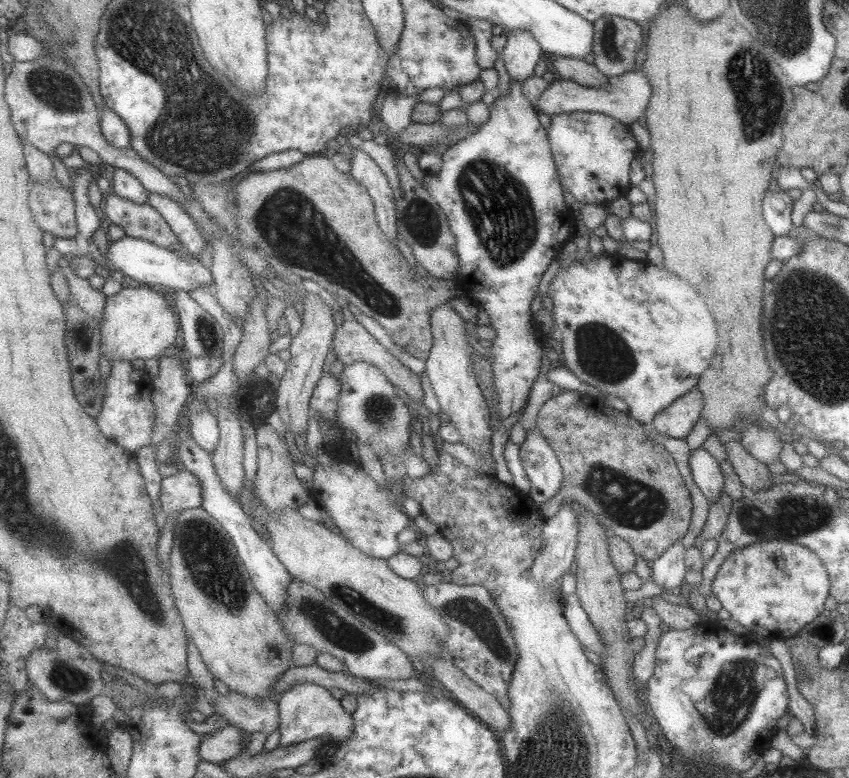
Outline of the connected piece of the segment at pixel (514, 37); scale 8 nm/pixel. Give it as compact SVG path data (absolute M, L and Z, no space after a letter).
M523 30L506 32L506 43L501 53L508 77L521 83L534 75L537 61L544 56L533 36Z

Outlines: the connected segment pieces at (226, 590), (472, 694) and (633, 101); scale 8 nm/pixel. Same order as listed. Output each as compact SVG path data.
M200 506L197 508L183 509L177 513L175 518L175 524L173 524L173 544L171 544L171 552L169 552L169 584L171 587L171 594L174 598L176 609L184 626L184 631L189 634L189 638L199 651L201 660L206 667L209 674L216 680L219 680L222 684L227 686L229 691L236 692L245 697L256 697L259 699L268 699L268 692L272 690L274 681L278 678L279 674L283 674L289 668L294 667L291 662L291 645L292 643L287 640L287 636L281 630L281 625L276 616L271 612L271 608L267 606L267 602L259 596L257 590L253 588L251 578L247 570L245 570L244 564L239 560L233 543L225 529L221 526L220 522L217 522L209 513L205 512Z
M445 655L435 656L431 658L431 669L433 670L433 675L435 679L447 689L453 695L454 701L461 706L467 712L471 713L479 721L483 722L487 727L494 731L494 728L499 728L499 730L505 731L507 726L510 724L510 719L508 718L507 712L501 708L499 702L491 694L484 692L479 686L476 686L469 678L460 672L455 664L451 662Z
M631 71L619 76L607 77L605 86L583 86L555 77L539 94L533 106L537 112L543 112L548 116L573 111L599 112L629 125L632 122L641 121L650 96L651 87L643 71Z

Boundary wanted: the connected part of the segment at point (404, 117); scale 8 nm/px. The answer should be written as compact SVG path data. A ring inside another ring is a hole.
M419 93L411 96L386 96L379 110L383 125L391 132L401 132L405 126L411 123L411 110L416 105L417 98L419 98Z

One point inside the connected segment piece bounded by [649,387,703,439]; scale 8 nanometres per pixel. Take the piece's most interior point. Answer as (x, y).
(676, 420)

